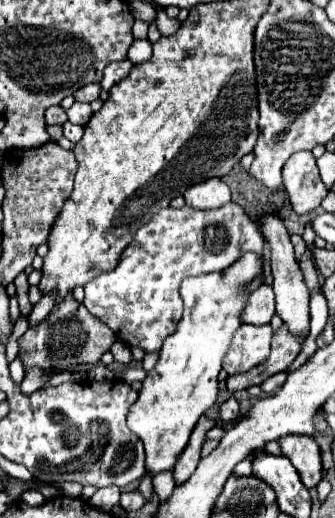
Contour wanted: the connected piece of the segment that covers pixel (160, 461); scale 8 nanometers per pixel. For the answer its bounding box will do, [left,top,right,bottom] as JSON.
[128,254,262,476]

